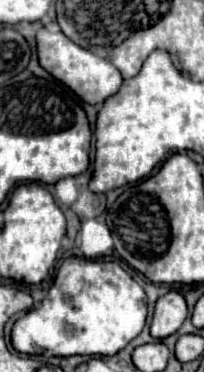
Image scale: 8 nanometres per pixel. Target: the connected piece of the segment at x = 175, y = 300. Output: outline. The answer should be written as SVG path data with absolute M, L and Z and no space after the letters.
M170 290L168 294L160 296L156 302L156 310L154 310L152 326L150 326L152 338L162 340L162 338L178 332L178 328L184 324L186 316L188 316L188 308L186 308L186 300L180 292Z

